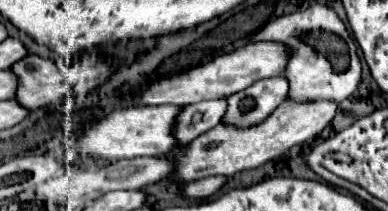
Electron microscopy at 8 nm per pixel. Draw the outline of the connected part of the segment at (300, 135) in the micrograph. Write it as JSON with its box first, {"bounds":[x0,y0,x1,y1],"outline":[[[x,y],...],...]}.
{"bounds":[172,99,338,181],"outline":[[[284,99],[284,103],[280,107],[276,107],[276,111],[272,111],[272,115],[268,115],[268,119],[264,119],[258,125],[252,127],[236,127],[236,125],[228,125],[228,123],[218,123],[216,127],[212,127],[210,131],[206,131],[204,135],[196,137],[188,149],[178,157],[178,177],[172,177],[176,181],[196,181],[202,177],[210,177],[210,175],[234,175],[246,169],[256,169],[260,165],[264,165],[270,159],[276,159],[280,155],[284,155],[290,147],[294,145],[302,145],[308,139],[314,139],[336,115],[338,105],[332,101],[312,101],[312,103],[296,103],[294,99]]]}

